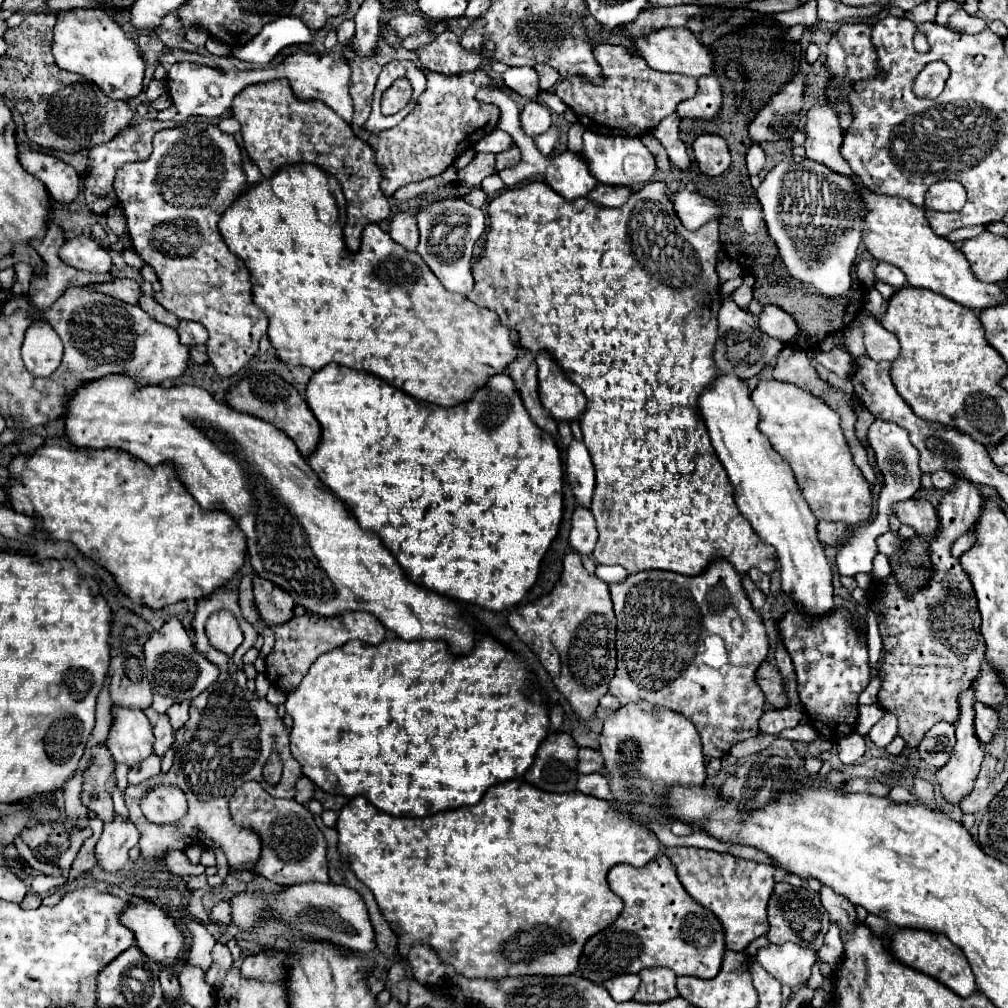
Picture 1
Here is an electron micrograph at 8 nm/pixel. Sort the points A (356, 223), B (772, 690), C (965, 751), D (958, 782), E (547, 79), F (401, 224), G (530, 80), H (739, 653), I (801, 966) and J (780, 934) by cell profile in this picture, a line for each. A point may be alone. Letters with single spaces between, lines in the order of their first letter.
A
B
C D
E
F
G
H
I
J

